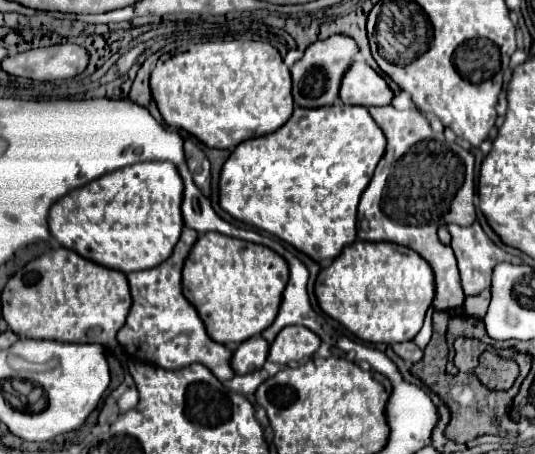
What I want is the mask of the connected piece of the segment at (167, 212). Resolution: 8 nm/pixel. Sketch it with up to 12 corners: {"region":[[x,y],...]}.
{"region":[[169,161],[129,165],[59,199],[49,231],[121,273],[183,231]]}

